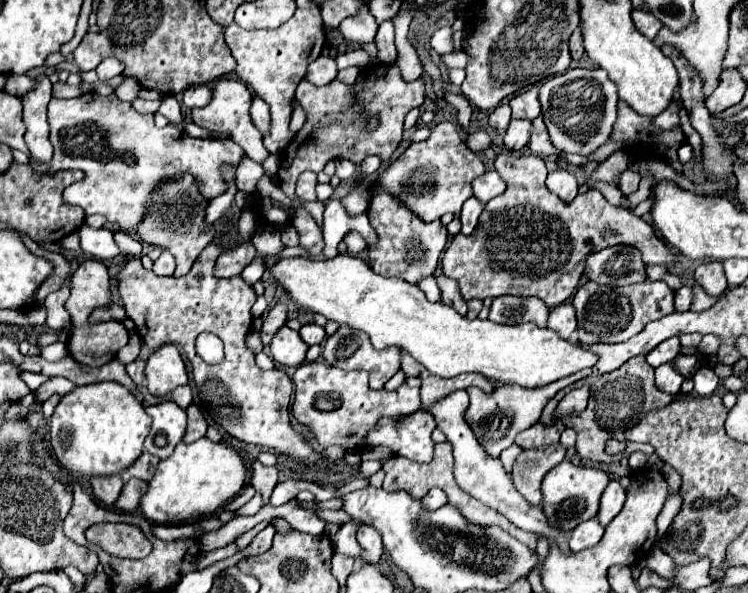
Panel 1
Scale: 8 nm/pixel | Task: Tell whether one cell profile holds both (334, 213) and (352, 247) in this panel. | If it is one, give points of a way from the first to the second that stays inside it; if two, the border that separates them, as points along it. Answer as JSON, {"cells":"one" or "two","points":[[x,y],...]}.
{"cells":"two","points":[[342,240],[342,238],[344,238],[344,236],[348,232],[355,230],[363,236],[363,239],[365,239],[368,246]]}

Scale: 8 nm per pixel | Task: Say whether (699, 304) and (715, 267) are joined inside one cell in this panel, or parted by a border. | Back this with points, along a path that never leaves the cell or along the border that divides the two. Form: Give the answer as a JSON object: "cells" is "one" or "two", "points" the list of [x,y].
{"cells":"two","points":[[696,284],[699,284],[709,295],[712,296],[722,295],[728,288],[728,286]]}

